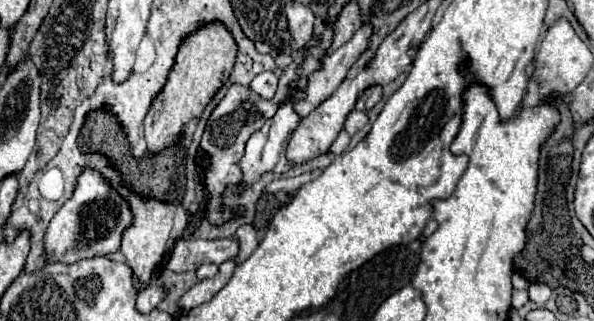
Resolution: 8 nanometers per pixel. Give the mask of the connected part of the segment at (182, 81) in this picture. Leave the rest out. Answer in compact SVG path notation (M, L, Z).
M202 24L194 36L186 36L178 46L178 56L174 58L174 68L166 78L162 92L152 100L150 110L144 120L144 134L148 142L148 154L154 154L162 148L168 148L178 142L184 126L202 114L210 98L220 90L220 86L228 80L234 60L236 60L236 40L230 36L230 30L224 24Z

